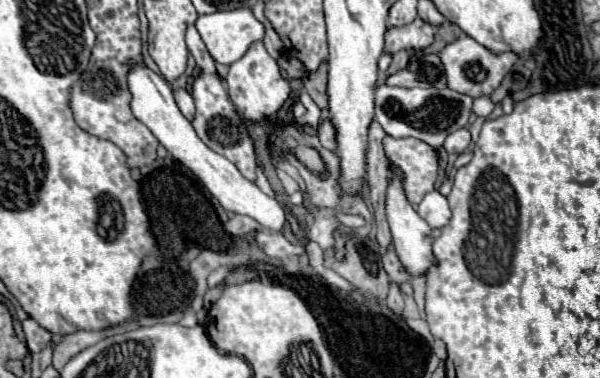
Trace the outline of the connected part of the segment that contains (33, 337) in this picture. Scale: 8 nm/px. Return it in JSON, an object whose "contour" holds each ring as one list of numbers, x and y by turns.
{"contour":[[32,318,24,320,22,322,24,326,24,334,26,334,26,344,28,344,28,350,30,352,40,352,42,348,46,348,50,344,50,338,52,334,48,330,44,330,42,326,38,326]]}

